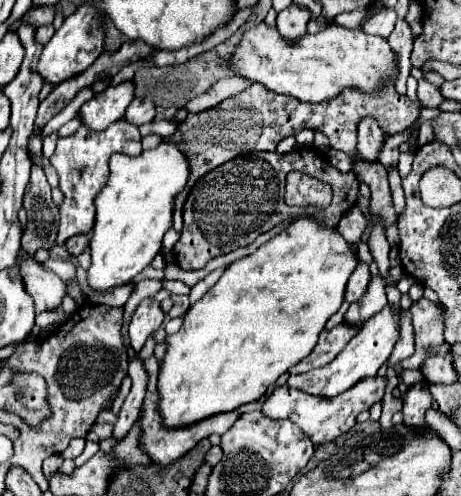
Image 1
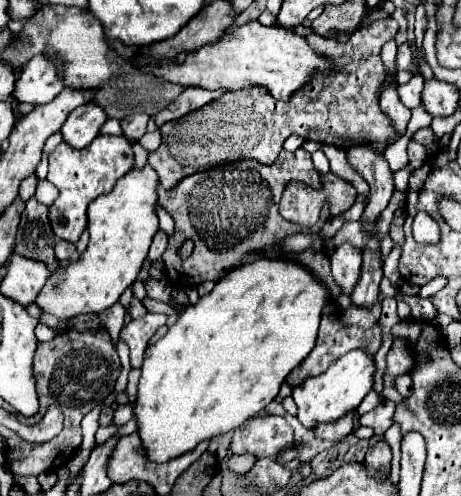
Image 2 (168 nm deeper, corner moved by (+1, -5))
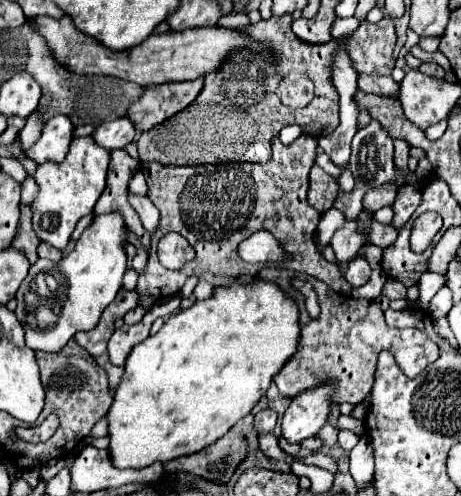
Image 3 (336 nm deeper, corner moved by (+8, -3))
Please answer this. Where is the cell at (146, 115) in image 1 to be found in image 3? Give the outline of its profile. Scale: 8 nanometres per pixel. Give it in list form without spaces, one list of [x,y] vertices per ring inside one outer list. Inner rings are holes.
[[[120,117],[114,121],[104,121],[96,127],[92,133],[96,143],[100,143],[104,149],[120,149],[126,147],[134,139],[134,125],[128,121],[128,117]]]

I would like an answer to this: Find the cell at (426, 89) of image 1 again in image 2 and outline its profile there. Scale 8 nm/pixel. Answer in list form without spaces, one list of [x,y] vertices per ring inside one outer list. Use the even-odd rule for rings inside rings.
[[[417,73],[409,83],[399,85],[399,99],[403,101],[405,107],[415,109],[421,105],[421,91],[423,91],[423,77]]]

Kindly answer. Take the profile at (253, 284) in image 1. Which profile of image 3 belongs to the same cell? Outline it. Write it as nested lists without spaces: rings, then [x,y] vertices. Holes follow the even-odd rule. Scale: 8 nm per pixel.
[[[260,277],[248,283],[236,279],[232,285],[216,287],[210,299],[196,301],[190,309],[178,311],[156,335],[136,345],[128,355],[124,377],[108,409],[110,457],[114,467],[144,469],[154,461],[166,463],[212,445],[252,411],[272,385],[276,373],[294,357],[298,345],[300,319],[296,299],[284,293],[274,281],[260,281]]]

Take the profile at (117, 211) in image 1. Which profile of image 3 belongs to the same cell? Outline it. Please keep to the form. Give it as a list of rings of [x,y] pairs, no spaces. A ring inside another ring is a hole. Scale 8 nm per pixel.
[[[112,211],[108,215],[94,215],[90,227],[84,229],[74,249],[66,255],[66,259],[60,259],[58,265],[48,259],[38,259],[30,267],[28,277],[24,279],[22,287],[16,293],[16,299],[18,299],[16,317],[26,329],[26,345],[30,349],[48,351],[48,353],[60,351],[64,343],[68,343],[68,339],[74,337],[76,331],[92,329],[98,323],[100,313],[114,301],[118,289],[122,287],[122,277],[126,273],[126,261],[128,261],[126,239],[128,239],[128,227],[120,213]],[[56,267],[60,271],[56,271]],[[40,275],[46,281],[46,287],[50,291],[50,299],[52,299],[50,311],[58,317],[46,323],[38,323],[38,319],[28,321],[26,293],[32,291],[32,287],[38,287]]]

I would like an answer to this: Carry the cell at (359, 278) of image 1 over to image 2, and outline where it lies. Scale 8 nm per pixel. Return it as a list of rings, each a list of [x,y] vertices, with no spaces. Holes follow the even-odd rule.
[[[343,243],[333,255],[331,255],[331,269],[335,283],[343,289],[343,293],[351,293],[361,271],[361,249]]]

